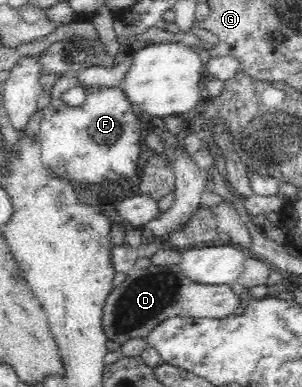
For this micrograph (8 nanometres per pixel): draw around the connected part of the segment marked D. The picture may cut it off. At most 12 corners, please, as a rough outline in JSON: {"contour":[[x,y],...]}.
{"contour":[[177,265],[134,267],[102,326],[120,345],[171,317],[224,320],[241,298]]}

